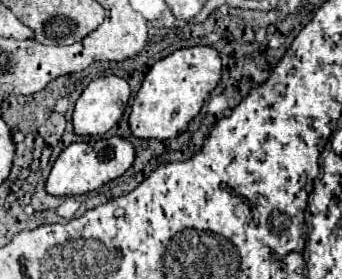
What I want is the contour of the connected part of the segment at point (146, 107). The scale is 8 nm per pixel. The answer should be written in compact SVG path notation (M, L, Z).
M210 45L186 47L156 61L142 81L134 97L130 113L130 129L142 139L172 139L188 127L192 117L200 111L204 99L220 81L220 55Z

